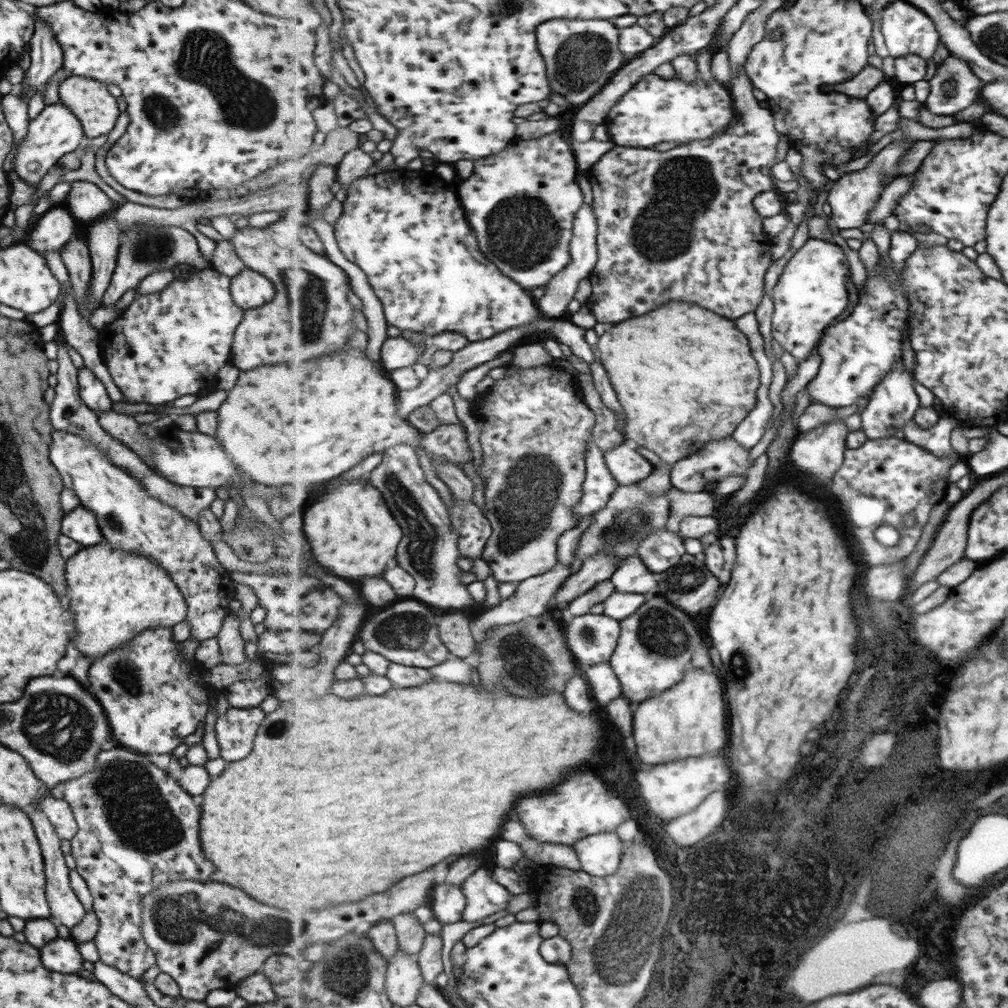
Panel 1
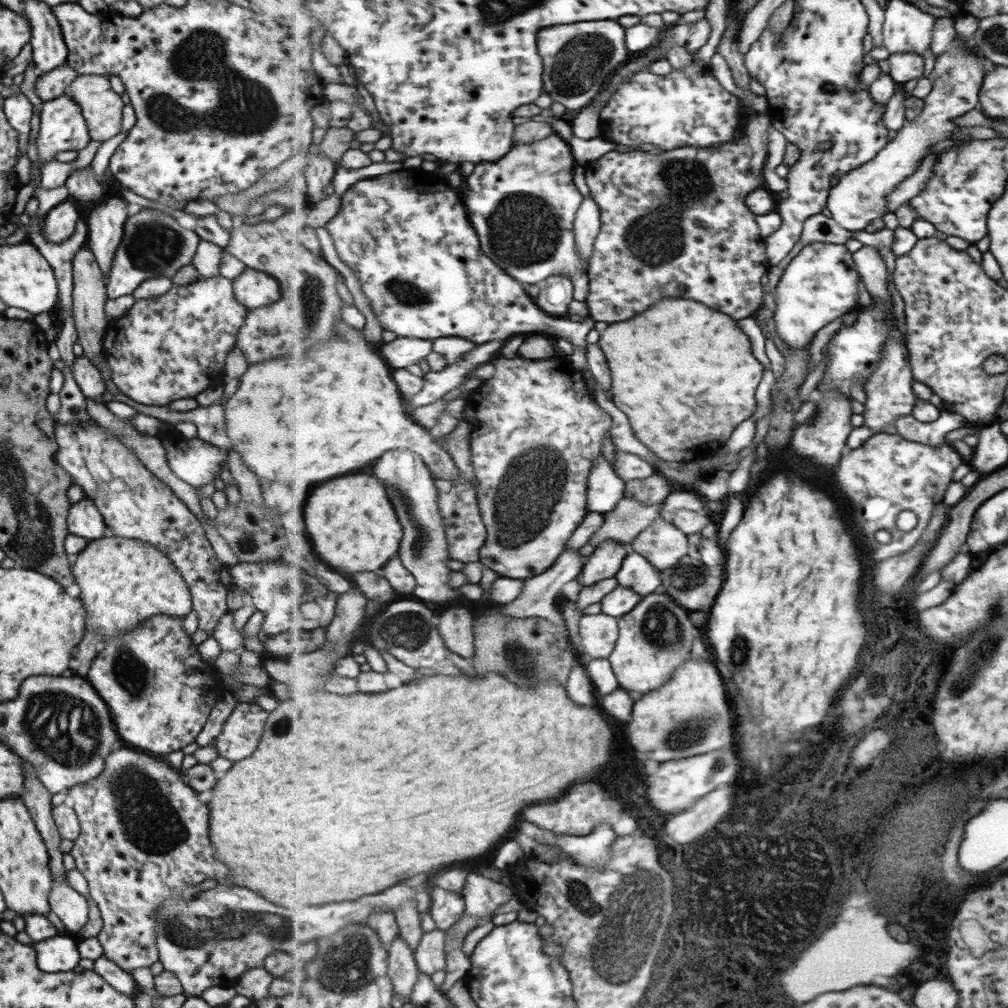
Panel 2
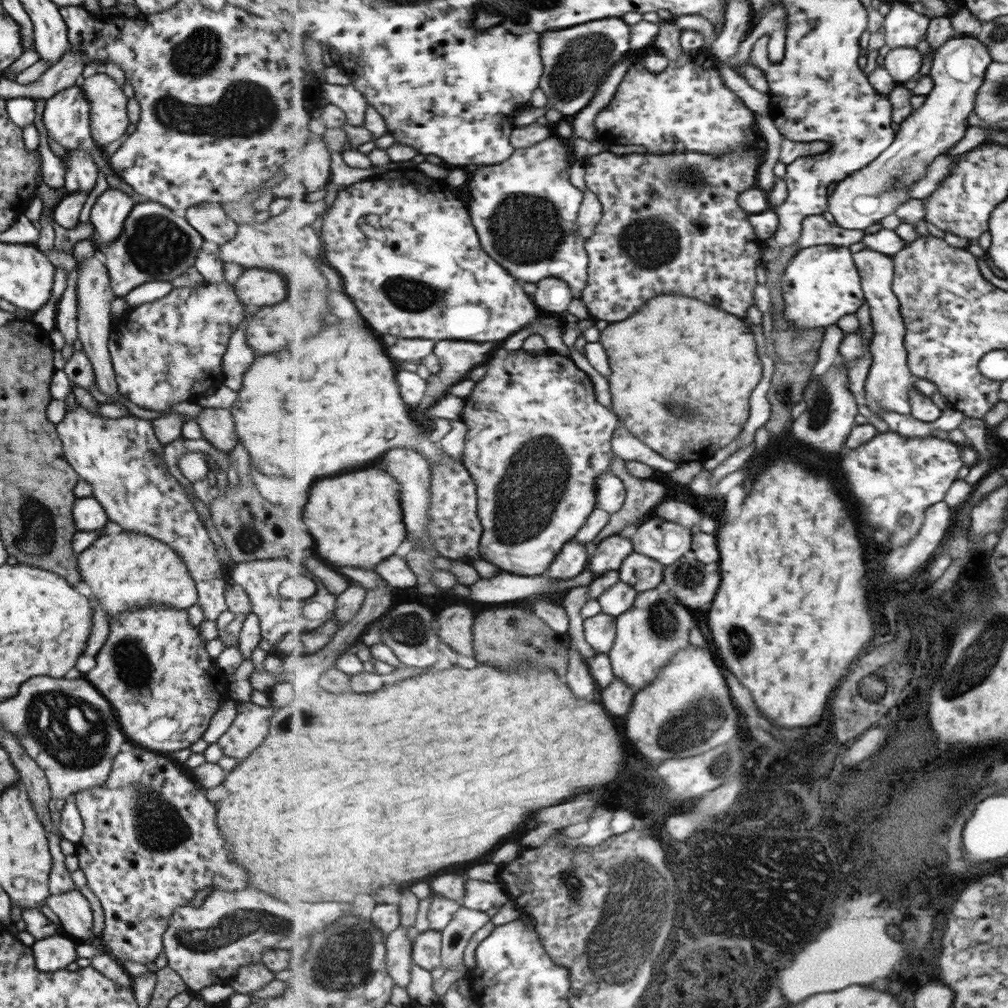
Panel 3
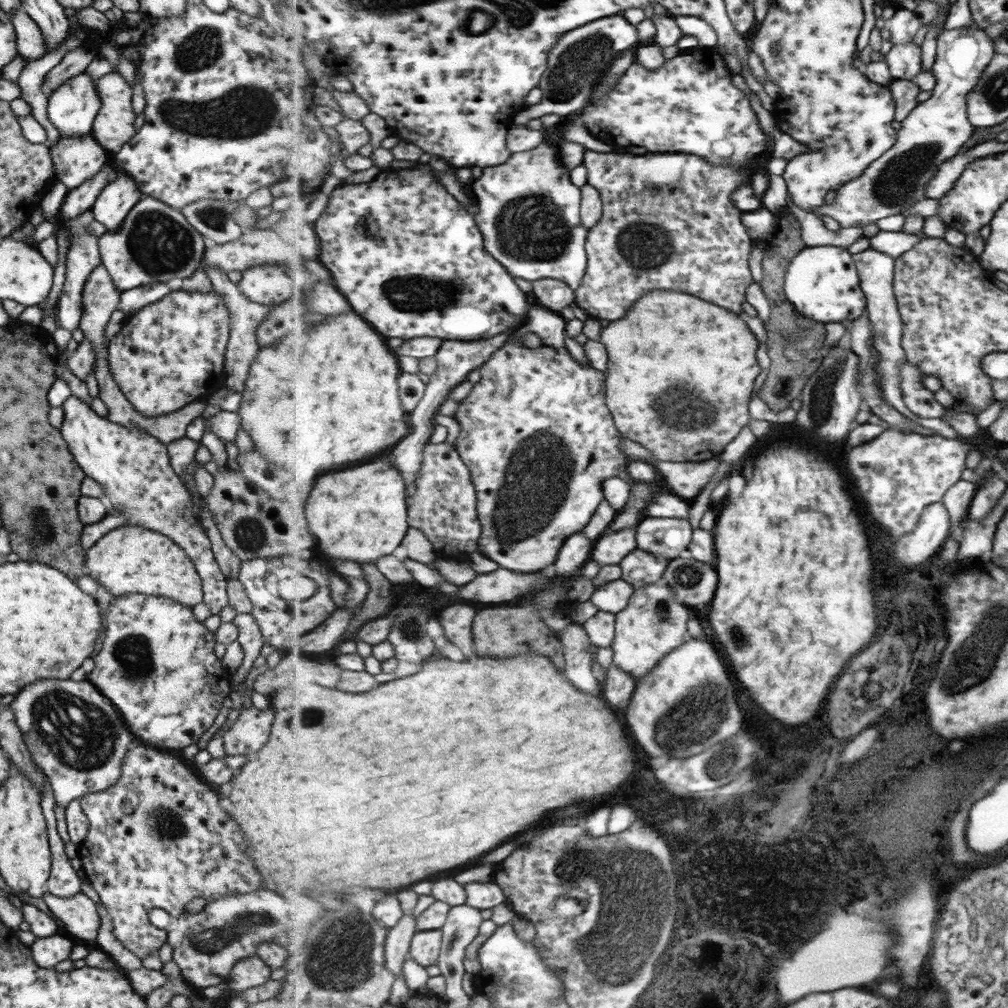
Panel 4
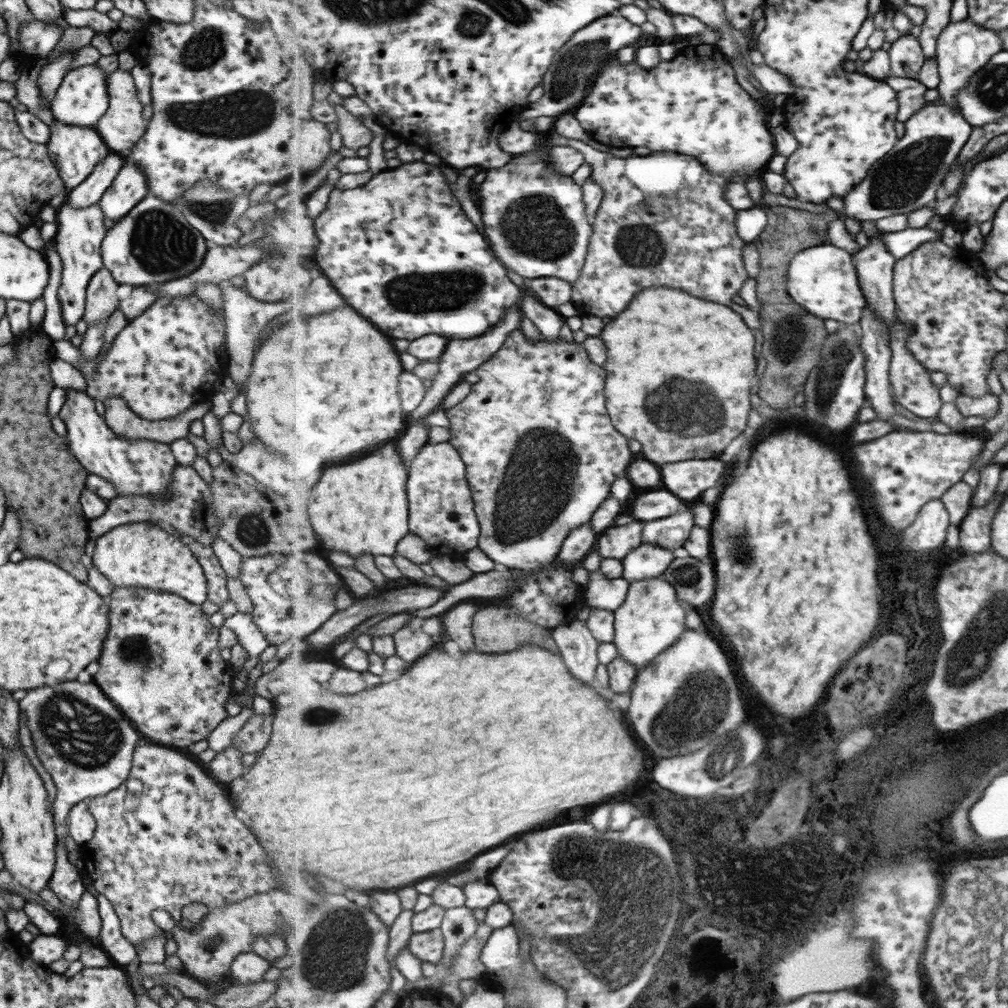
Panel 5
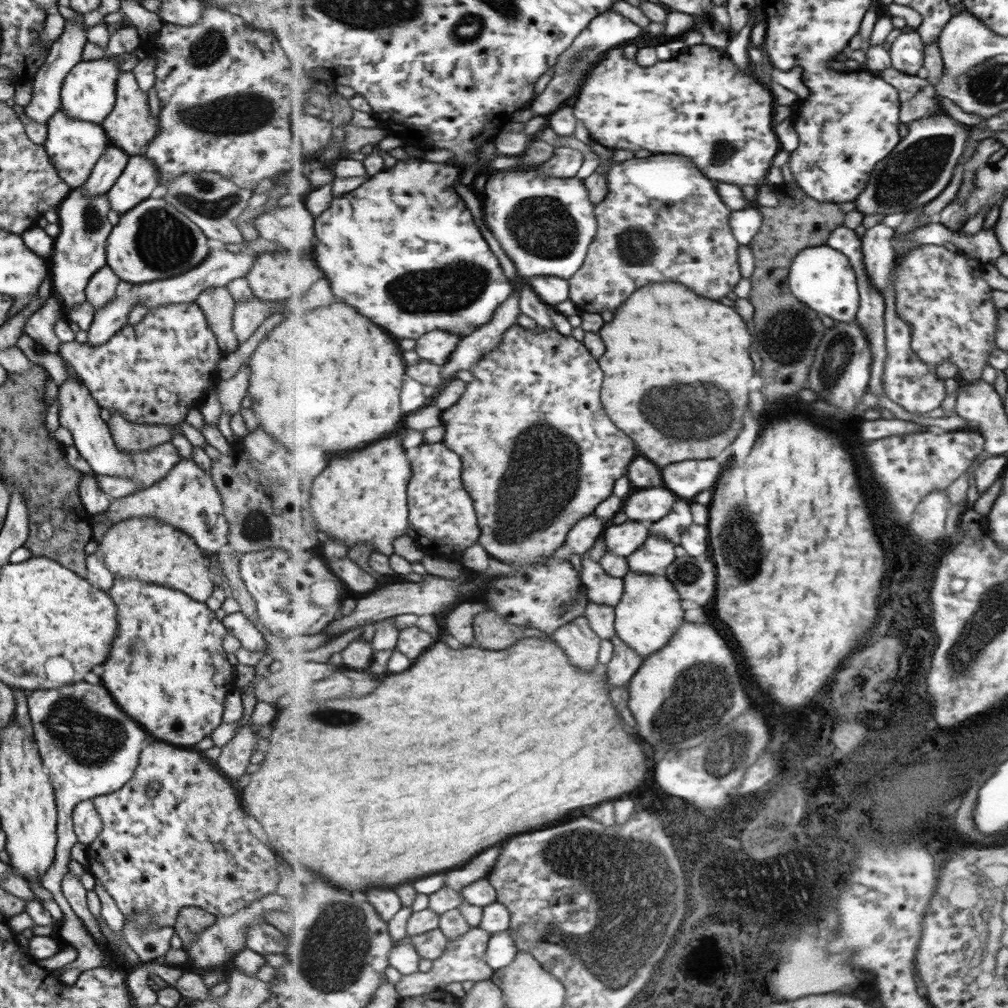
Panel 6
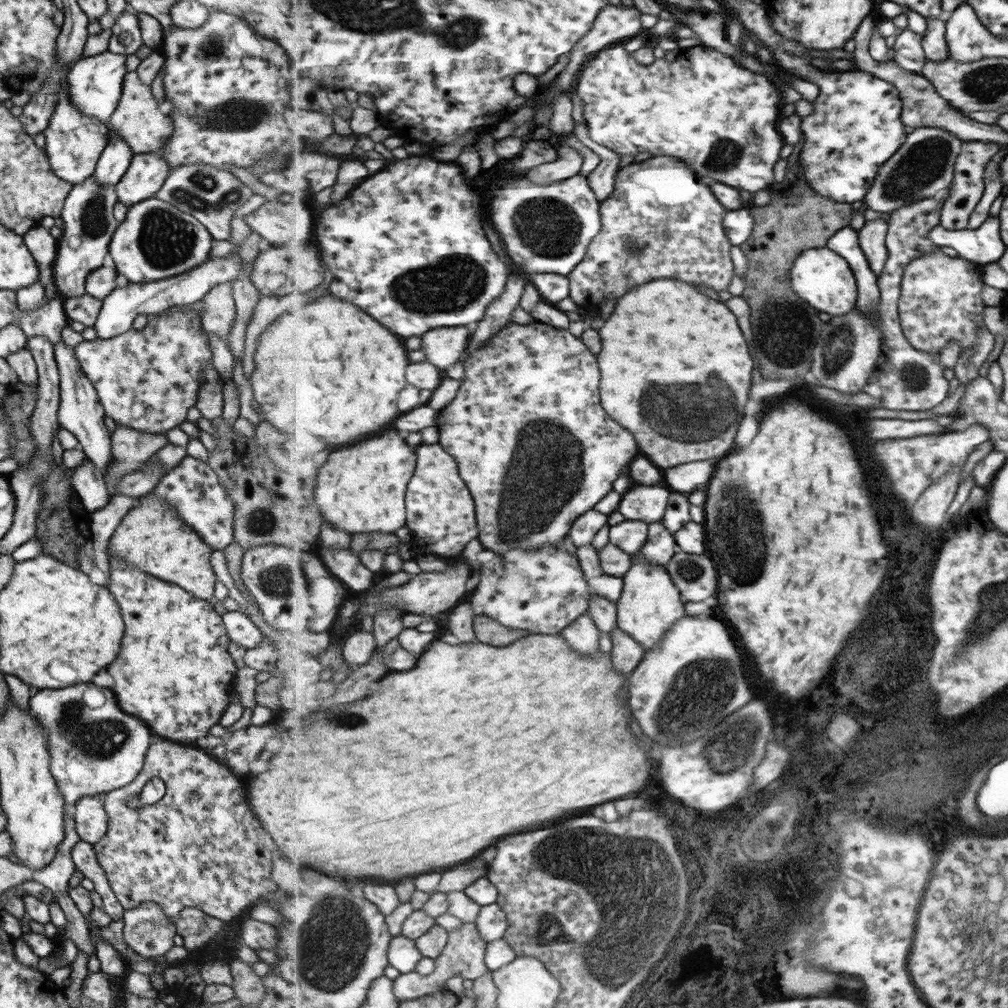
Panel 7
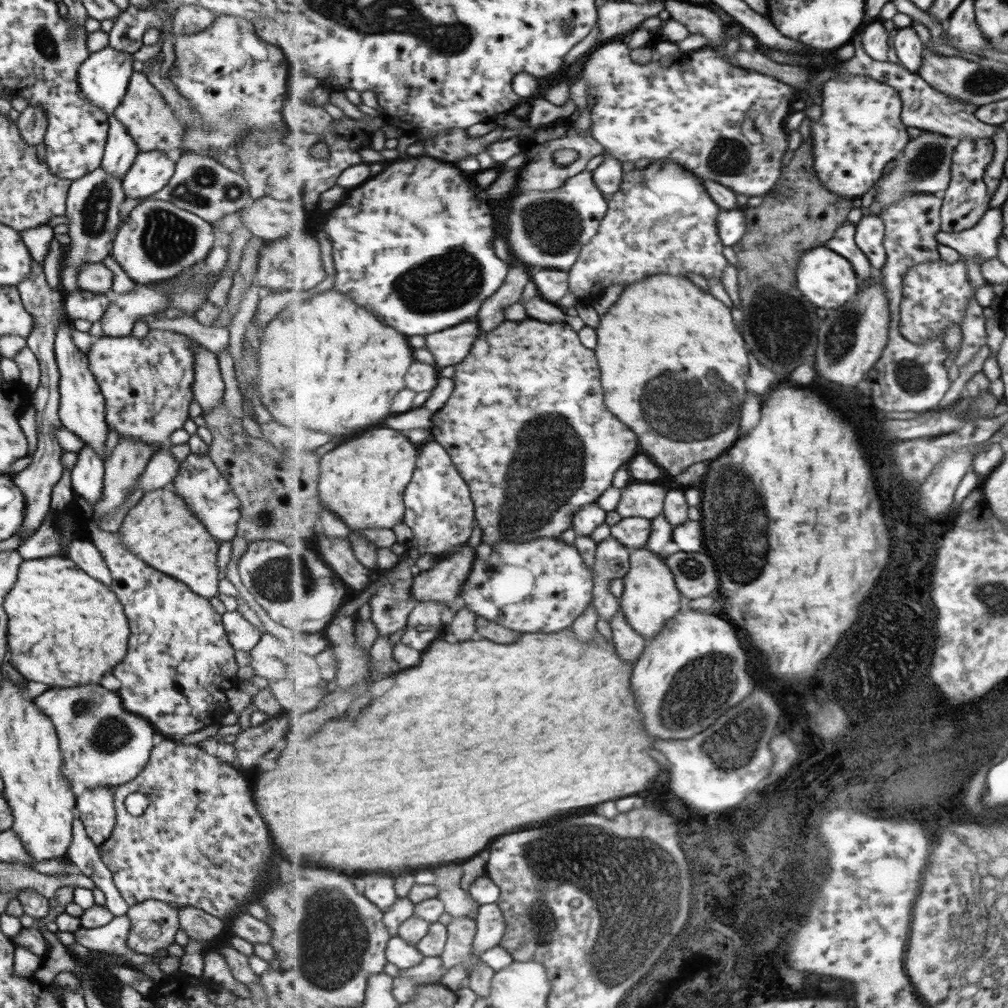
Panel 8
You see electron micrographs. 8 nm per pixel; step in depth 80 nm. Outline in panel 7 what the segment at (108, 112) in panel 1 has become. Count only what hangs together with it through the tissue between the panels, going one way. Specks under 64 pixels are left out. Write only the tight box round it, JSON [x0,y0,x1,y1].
[107,71,172,154]

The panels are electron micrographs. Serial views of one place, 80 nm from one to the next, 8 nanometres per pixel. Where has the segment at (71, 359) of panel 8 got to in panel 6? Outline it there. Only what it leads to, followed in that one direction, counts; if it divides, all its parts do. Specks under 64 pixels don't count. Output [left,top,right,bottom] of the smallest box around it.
[57,377,181,489]

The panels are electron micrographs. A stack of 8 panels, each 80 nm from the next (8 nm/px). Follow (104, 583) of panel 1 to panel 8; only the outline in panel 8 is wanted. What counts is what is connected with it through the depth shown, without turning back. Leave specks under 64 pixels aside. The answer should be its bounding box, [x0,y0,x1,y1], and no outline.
[117,483,220,599]

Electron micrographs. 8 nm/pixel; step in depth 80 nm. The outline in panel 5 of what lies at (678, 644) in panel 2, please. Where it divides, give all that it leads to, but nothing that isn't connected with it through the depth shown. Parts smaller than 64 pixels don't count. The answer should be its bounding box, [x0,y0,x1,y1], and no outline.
[614,578,688,670]

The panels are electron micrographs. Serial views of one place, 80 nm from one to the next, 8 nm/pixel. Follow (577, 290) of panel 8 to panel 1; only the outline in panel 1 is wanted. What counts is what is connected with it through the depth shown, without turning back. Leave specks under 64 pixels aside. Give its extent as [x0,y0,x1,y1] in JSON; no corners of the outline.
[587,67,780,322]

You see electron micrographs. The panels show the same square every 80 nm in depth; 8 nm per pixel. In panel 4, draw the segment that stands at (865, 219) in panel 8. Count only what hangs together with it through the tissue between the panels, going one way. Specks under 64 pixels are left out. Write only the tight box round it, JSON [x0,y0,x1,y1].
[854,247,959,438]

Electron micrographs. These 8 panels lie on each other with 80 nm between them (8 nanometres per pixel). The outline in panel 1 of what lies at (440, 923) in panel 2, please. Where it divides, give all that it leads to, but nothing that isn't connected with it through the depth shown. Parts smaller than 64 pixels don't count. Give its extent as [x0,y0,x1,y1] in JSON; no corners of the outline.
[432,882,466,924]

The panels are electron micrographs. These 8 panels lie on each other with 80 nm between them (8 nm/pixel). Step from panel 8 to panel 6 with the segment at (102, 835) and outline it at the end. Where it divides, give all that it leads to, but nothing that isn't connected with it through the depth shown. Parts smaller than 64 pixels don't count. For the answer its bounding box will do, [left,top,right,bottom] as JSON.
[71,799,101,845]

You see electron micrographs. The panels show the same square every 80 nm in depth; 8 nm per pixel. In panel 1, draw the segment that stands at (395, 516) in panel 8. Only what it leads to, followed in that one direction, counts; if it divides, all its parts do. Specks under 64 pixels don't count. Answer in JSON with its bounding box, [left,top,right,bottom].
[292,478,403,578]

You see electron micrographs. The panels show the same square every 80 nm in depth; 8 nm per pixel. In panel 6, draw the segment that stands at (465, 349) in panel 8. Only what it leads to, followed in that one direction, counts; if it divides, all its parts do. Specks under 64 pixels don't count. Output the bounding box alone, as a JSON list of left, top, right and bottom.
[417,330,461,367]

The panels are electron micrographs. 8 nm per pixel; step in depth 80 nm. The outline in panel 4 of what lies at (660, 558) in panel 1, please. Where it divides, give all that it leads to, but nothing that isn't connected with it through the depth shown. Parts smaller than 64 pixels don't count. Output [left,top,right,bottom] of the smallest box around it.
[636,517,693,561]

